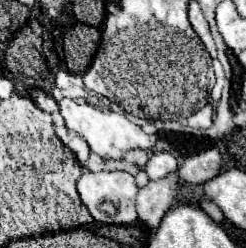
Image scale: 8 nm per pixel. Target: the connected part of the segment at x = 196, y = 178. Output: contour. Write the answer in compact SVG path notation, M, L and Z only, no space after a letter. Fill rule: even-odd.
M207 149L203 153L187 157L179 167L179 183L181 185L203 185L205 181L213 179L219 173L221 155L217 149Z

